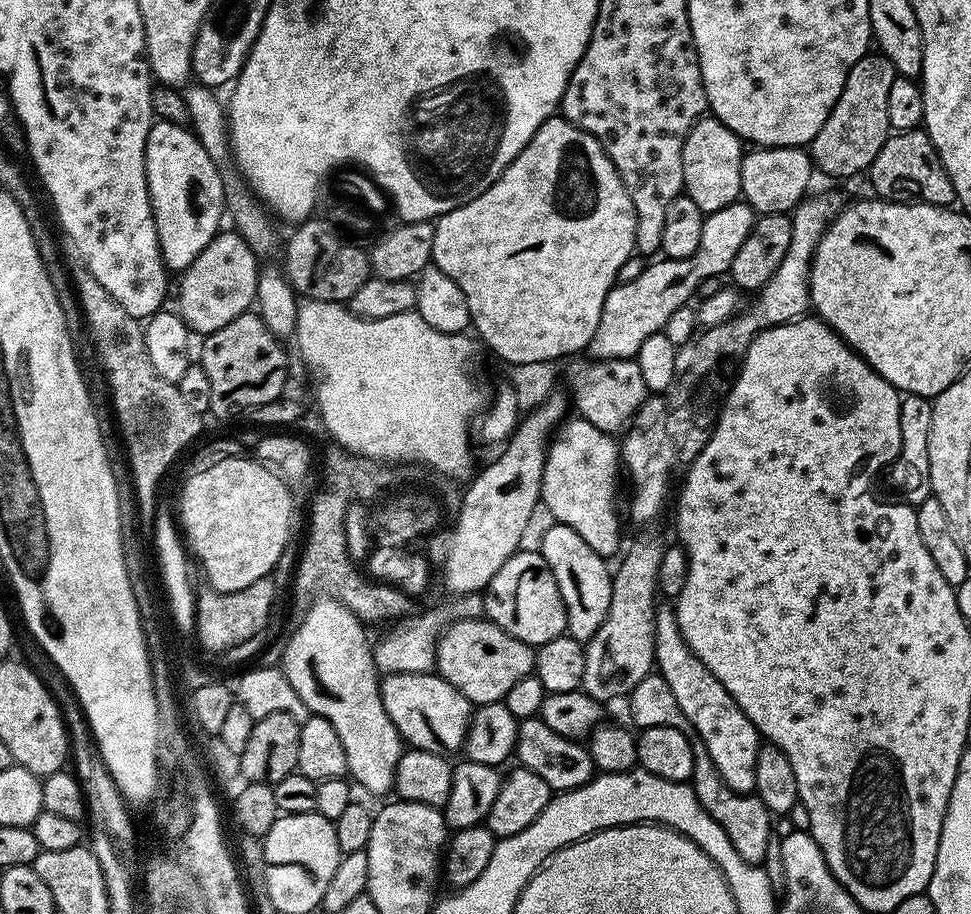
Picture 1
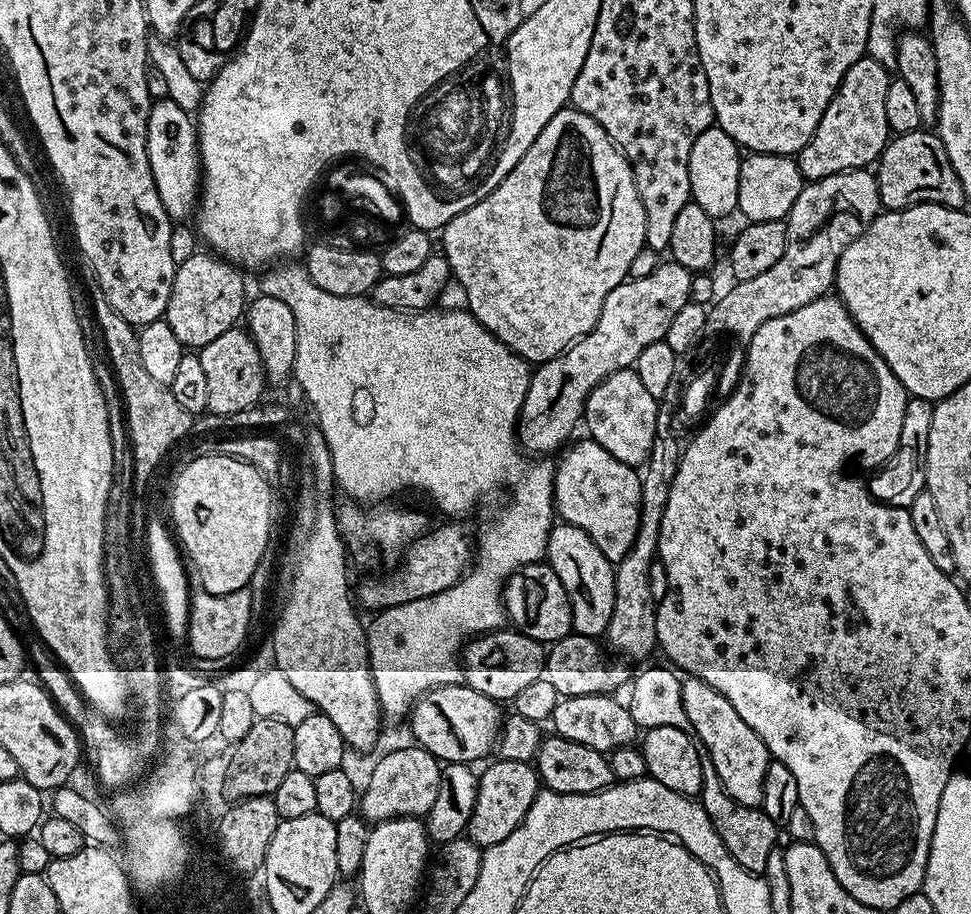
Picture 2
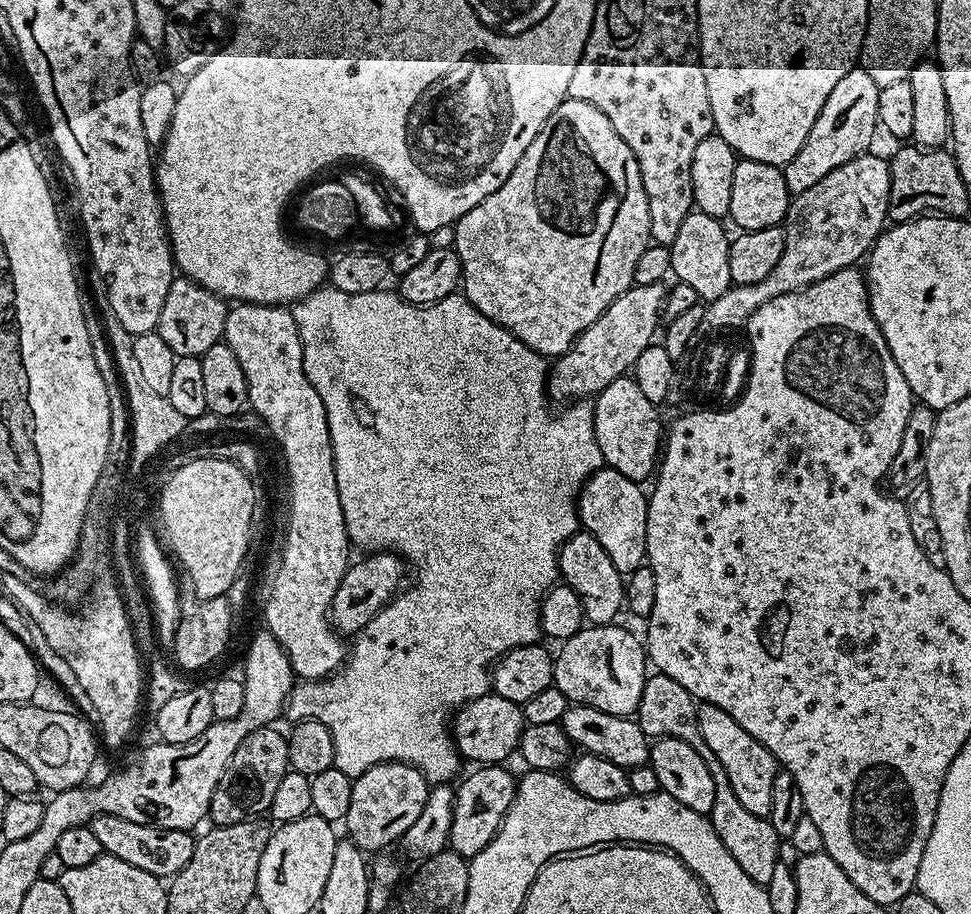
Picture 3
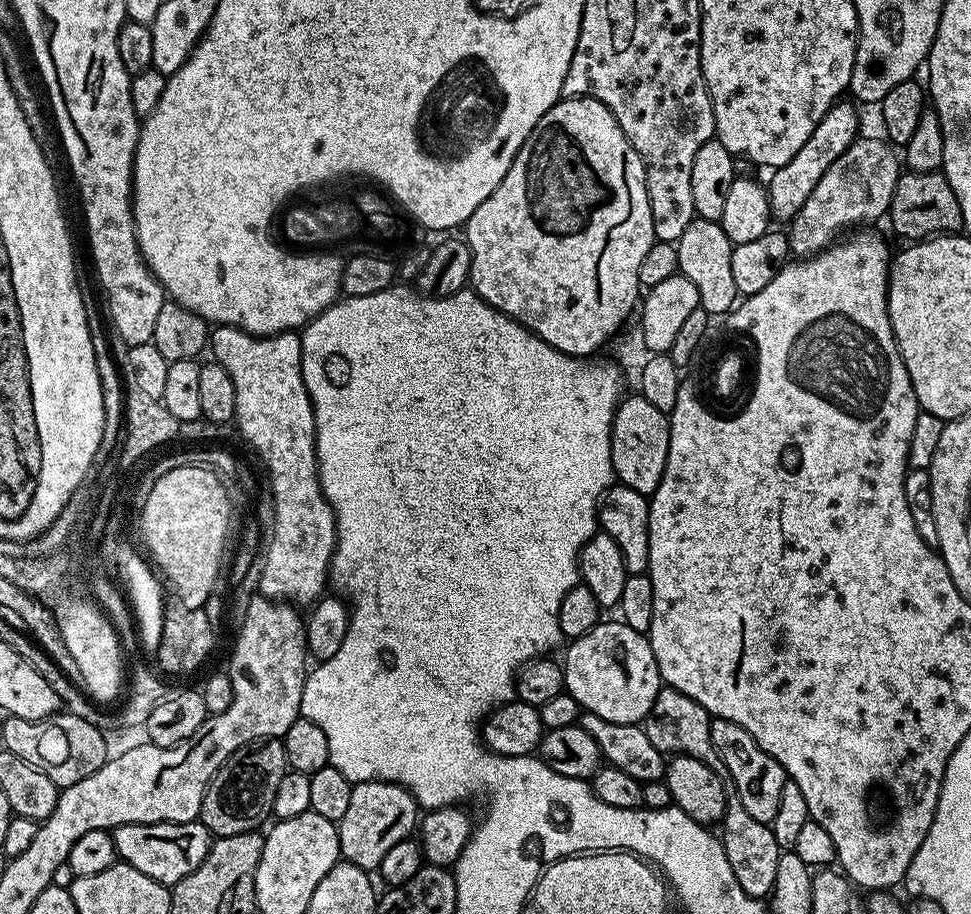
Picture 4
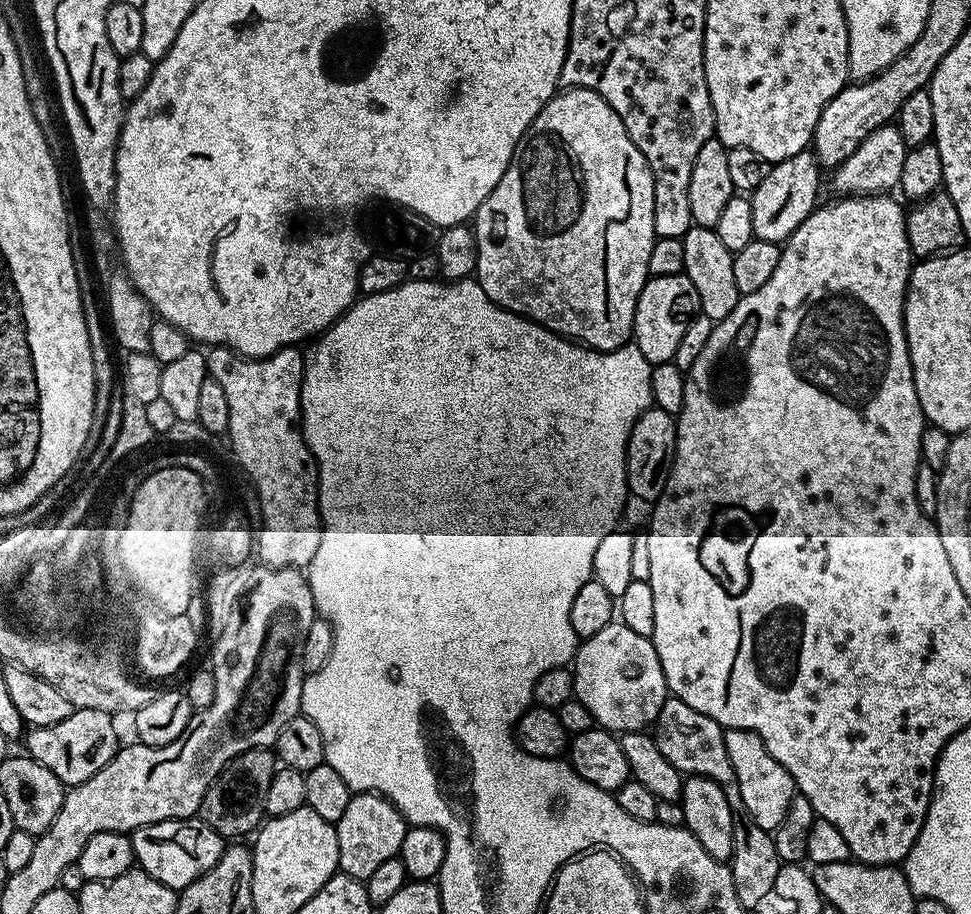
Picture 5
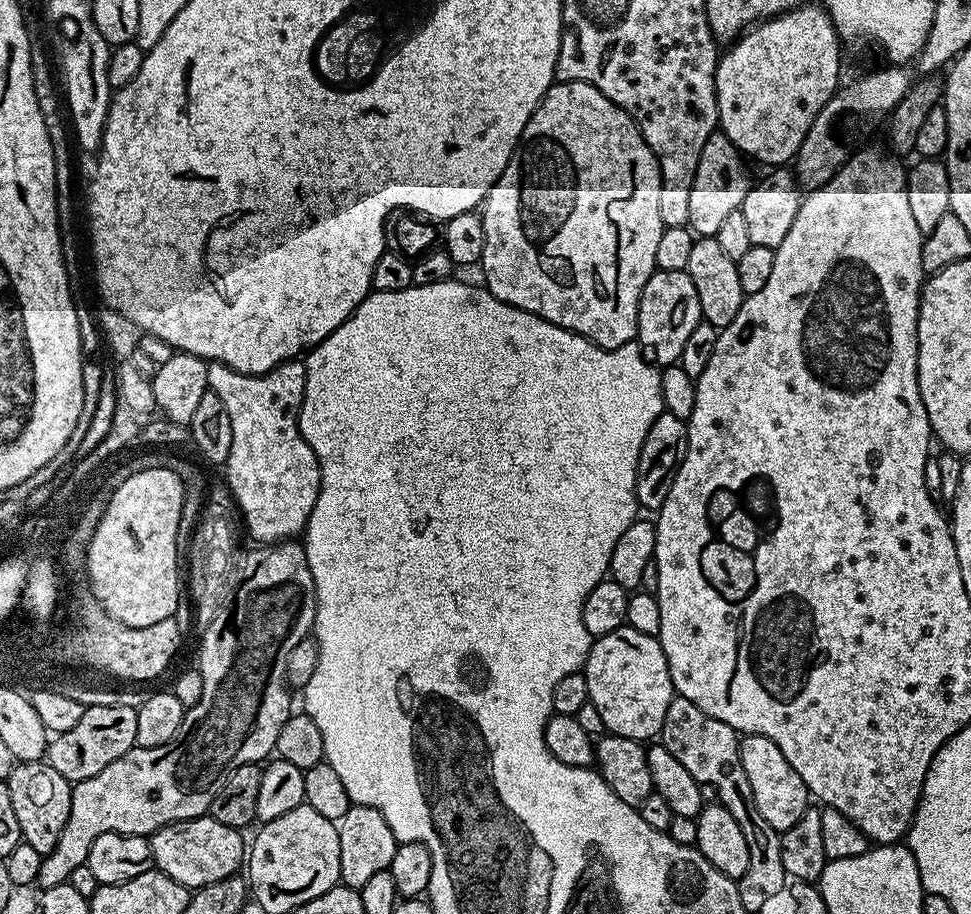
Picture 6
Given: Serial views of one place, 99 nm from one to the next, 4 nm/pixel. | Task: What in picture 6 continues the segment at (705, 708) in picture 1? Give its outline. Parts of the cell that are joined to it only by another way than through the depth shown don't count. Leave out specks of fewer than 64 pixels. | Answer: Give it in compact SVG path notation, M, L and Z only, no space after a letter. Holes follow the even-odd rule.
M740 736L740 757L742 758L742 770L746 770L746 778L750 778L750 790L754 790L754 802L758 805L758 811L762 818L770 822L775 832L783 833L806 814L810 806L810 793L806 782L798 778L798 770L786 762L782 750L770 742L770 738L761 736Z

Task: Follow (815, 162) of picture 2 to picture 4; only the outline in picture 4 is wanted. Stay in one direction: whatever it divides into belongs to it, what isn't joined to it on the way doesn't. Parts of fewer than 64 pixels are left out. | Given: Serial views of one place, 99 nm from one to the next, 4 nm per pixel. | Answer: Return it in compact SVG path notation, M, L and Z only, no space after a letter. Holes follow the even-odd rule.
M837 102L832 105L830 111L822 118L822 122L818 122L814 134L806 138L806 146L802 146L802 150L798 150L795 158L775 173L776 181L770 184L770 199L772 214L777 221L784 220L787 216L788 219L795 217L806 202L808 195L811 194L812 187L822 178L826 161L834 161L839 158L858 139L859 132L856 131L860 128L860 116L856 113L857 105L844 103Z

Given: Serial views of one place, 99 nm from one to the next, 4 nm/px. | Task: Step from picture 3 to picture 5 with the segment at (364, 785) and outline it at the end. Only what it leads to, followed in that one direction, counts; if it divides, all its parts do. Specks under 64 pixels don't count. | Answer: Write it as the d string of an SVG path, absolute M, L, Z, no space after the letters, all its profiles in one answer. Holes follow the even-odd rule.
M378 792L355 793L350 806L346 806L346 814L342 814L335 825L339 871L365 882L370 874L374 874L374 870L378 870L378 866L382 866L382 862L399 857L402 838L410 827L404 815L392 805L392 801Z

